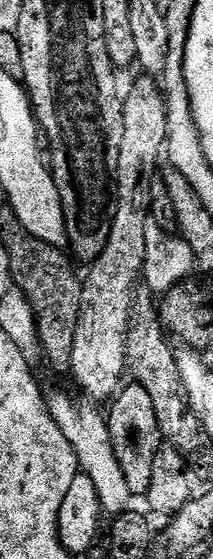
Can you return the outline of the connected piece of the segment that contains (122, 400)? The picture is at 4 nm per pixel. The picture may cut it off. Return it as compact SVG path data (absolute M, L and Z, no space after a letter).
M131 381L110 400L109 406L111 412L108 410L105 418L113 453L117 453L117 465L121 465L121 473L125 473L125 481L129 484L132 496L146 496L149 481L153 477L153 460L165 443L163 434L159 432L153 401L140 383Z

